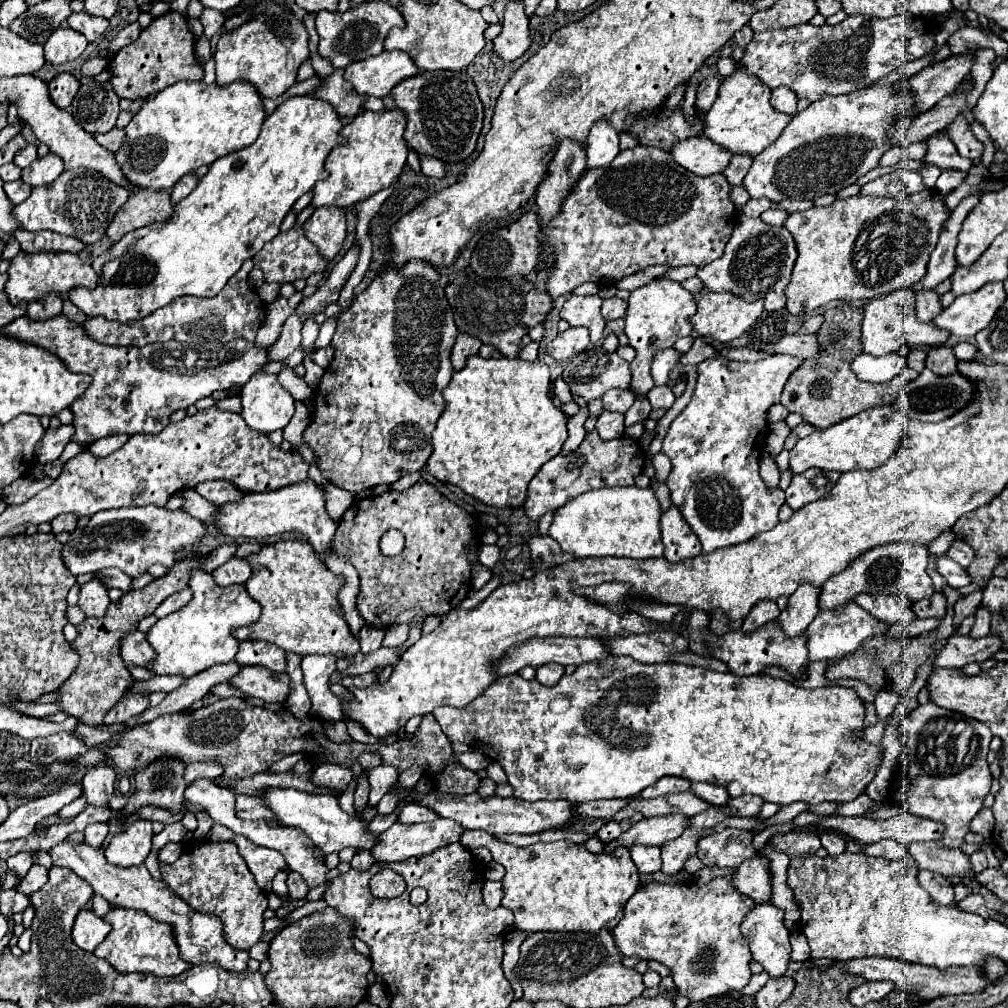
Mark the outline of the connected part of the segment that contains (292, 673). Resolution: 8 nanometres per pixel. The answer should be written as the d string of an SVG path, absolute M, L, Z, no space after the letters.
M287 654L287 674L291 678L291 692L289 692L289 698L287 698L287 708L297 716L297 718L303 718L309 714L311 710L311 700L309 700L309 694L303 686L303 674L301 674L301 666L299 666L299 656L297 654Z

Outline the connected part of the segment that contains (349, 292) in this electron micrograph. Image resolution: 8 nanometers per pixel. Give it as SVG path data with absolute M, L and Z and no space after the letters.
M389 186L389 188L385 188L385 190L377 192L377 194L373 194L371 198L363 200L363 202L359 202L359 204L355 204L355 208L357 208L357 240L360 243L361 250L357 266L342 288L337 301L342 312L349 307L349 301L351 297L353 297L353 289L356 288L363 279L371 261L372 242L368 231L369 222L371 222L371 218L379 212L381 204L383 204L391 194L393 194L393 186Z

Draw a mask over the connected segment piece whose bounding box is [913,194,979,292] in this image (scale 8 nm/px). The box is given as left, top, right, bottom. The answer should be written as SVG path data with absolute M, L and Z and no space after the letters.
M973 194L973 196L967 196L949 216L949 220L945 222L945 228L939 236L939 242L937 242L937 248L931 252L931 260L927 264L927 274L923 276L923 280L919 280L919 284L913 286L915 292L923 292L923 290L933 290L937 284L941 284L943 280L947 280L955 268L957 268L957 262L955 262L955 246L957 246L957 234L961 230L961 224L967 216L967 212L977 206L979 202L979 196Z

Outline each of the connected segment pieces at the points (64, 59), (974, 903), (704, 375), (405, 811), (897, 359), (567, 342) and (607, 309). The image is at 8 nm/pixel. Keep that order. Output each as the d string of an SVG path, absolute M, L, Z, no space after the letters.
M57 28L45 42L45 60L53 66L73 62L83 54L87 38L71 28Z
M969 894L967 898L963 898L961 902L957 902L957 908L959 910L965 910L965 912L973 912L973 914L979 914L983 918L989 918L989 912L983 904L983 898L979 894Z
M771 356L767 360L761 360L761 362L729 362L725 358L711 358L711 360L703 360L701 364L697 364L697 384L695 386L693 396L689 404L685 406L685 410L671 422L671 428L667 432L667 436L663 438L663 454L669 456L671 460L671 474L667 478L667 486L671 490L671 502L679 506L685 522L691 526L691 530L697 534L699 542L701 542L701 548L703 552L713 552L717 548L725 548L725 546L733 546L733 544L741 544L745 540L751 540L753 536L765 532L765 530L771 530L775 524L779 524L779 518L777 518L777 512L779 508L785 504L785 492L781 488L769 488L763 478L759 476L759 456L761 456L761 450L763 450L763 444L765 444L765 436L767 436L767 410L779 402L781 398L781 392L783 392L783 386L785 382L789 380L789 376L795 372L795 368L799 368L803 360L799 360L797 356Z
M407 804L401 808L399 812L399 822L403 824L415 824L415 822L431 822L431 820L437 820L439 814L427 806L421 806L421 804Z
M861 352L851 360L849 366L859 380L887 382L907 366L907 358L903 358L899 352L891 352L887 356L869 356Z
M567 328L549 344L549 352L557 360L569 360L575 354L583 352L587 346L589 346L587 328Z
M609 298L603 302L603 308L601 308L601 314L605 320L617 320L621 316L625 316L627 312L627 302L621 300L621 298Z

